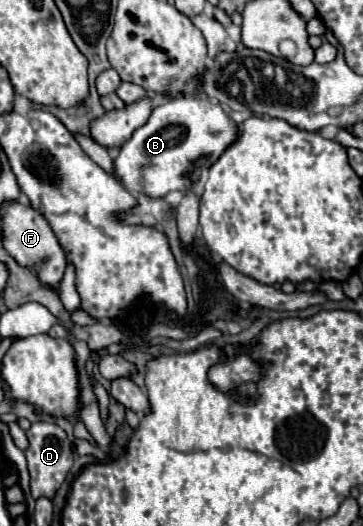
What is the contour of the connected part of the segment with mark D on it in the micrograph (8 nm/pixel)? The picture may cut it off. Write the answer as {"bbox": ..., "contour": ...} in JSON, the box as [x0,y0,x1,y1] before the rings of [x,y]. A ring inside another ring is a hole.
{"bbox":[27,422,73,498],"contour":[[[35,422],[31,430],[27,432],[29,448],[27,448],[27,462],[29,462],[29,474],[31,474],[31,492],[35,498],[47,496],[53,498],[57,488],[63,484],[67,472],[73,466],[73,448],[67,438],[67,434],[53,422]]]}

